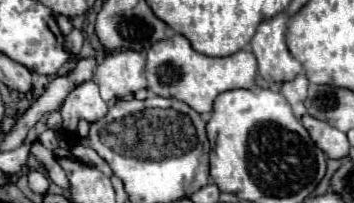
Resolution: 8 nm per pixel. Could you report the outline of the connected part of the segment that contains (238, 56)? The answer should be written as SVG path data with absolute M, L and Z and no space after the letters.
M174 34L172 38L160 40L148 50L146 58L148 90L162 98L182 100L200 114L212 112L216 96L226 90L254 88L256 76L258 76L258 62L250 50L240 50L226 58L210 58L196 52L182 34Z

